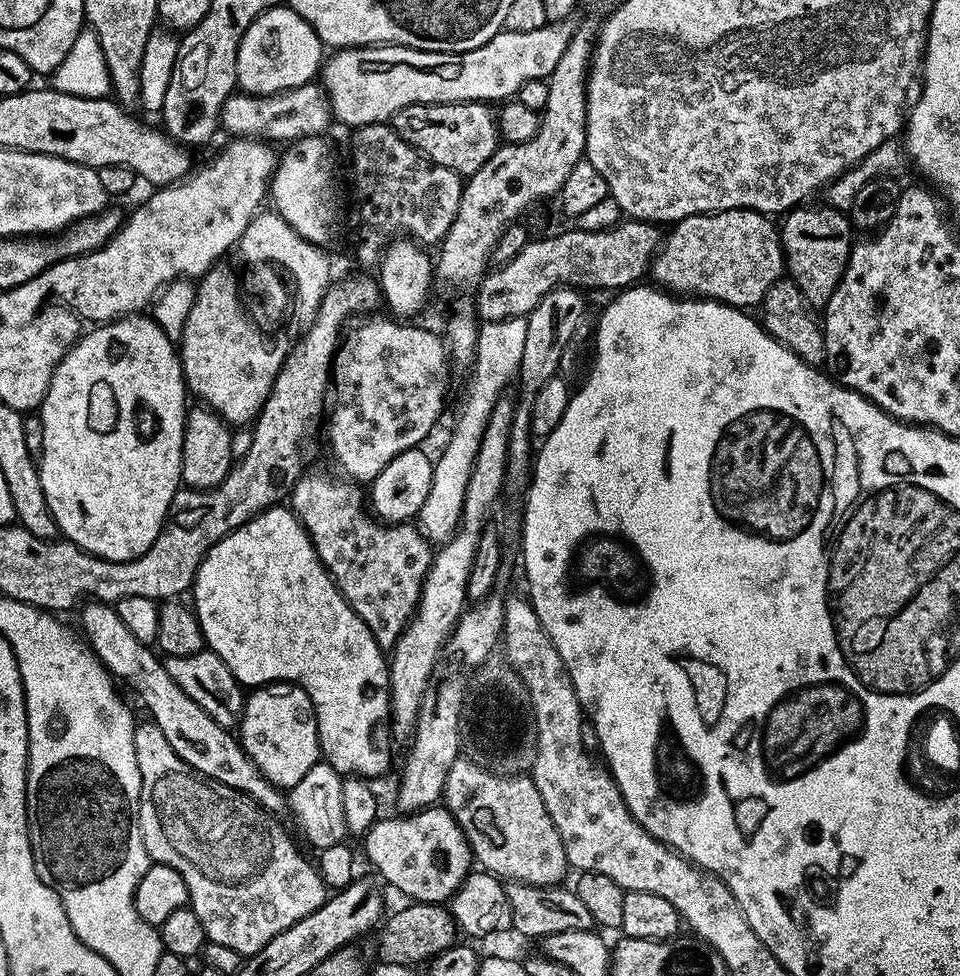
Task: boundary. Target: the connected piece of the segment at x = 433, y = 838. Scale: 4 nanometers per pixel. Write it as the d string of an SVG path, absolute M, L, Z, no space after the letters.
M440 804L421 809L419 812L397 817L386 818L386 816L382 816L372 824L370 830L362 838L367 858L392 887L408 896L409 901L436 905L447 903L454 891L454 883L452 884L452 880L448 876L438 877L434 861L442 854L450 854L460 846L461 848L463 847L465 838L460 824L453 818L449 809Z

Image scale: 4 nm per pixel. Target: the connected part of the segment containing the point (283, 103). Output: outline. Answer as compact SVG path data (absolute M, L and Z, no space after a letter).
M317 83L303 84L270 96L250 96L237 91L228 97L220 111L223 131L236 138L261 138L270 142L291 142L304 136L323 135L332 122L331 108L323 87Z

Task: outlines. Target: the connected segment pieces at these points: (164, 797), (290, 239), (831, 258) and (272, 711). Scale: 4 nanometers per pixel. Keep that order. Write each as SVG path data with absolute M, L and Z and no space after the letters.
M143 722L137 723L136 733L134 734L134 750L138 758L138 770L142 778L138 822L140 823L142 842L148 851L148 859L158 864L170 866L174 870L178 870L178 874L182 874L182 882L186 882L186 890L188 891L188 903L194 910L194 914L198 914L198 922L202 922L205 937L211 943L230 946L230 950L234 950L242 958L250 957L256 952L261 952L266 946L266 942L270 942L278 934L282 934L282 930L286 930L290 926L297 924L302 918L314 914L314 910L318 910L328 901L330 889L324 884L324 880L314 867L313 861L311 864L296 849L295 842L284 833L283 826L276 821L279 819L273 813L267 812L266 809L260 807L245 792L239 792L236 788L226 786L217 780L211 780L209 776L203 776L202 773L196 772L186 762L182 762L182 758L178 758L178 754L174 754L170 742L166 742L162 730L158 730L156 724L151 722L145 722L145 724Z
M259 213L255 219L248 224L247 229L241 236L238 252L250 266L259 266L270 263L283 271L288 270L292 276L292 305L290 316L292 316L299 327L299 331L305 332L317 314L317 310L324 298L327 288L332 283L330 276L330 260L323 253L324 250L317 244L304 240L279 213Z
M809 203L807 206L797 206L783 217L784 225L779 225L780 244L784 248L784 267L787 275L802 290L805 300L813 309L820 310L827 305L829 298L834 294L838 282L848 264L848 256L852 253L854 243L854 228L849 217L843 211L831 208L827 203Z
M260 686L247 693L244 713L240 715L238 739L244 753L258 766L258 770L274 787L287 790L302 778L306 770L321 763L320 739L316 725L316 713L303 688L295 686L289 692L268 692L267 687Z

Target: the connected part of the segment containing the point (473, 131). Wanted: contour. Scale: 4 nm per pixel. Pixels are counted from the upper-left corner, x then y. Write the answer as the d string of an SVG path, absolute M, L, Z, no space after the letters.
M487 103L411 104L398 110L390 123L407 144L419 148L433 164L446 166L467 178L476 172L498 147L498 120Z

